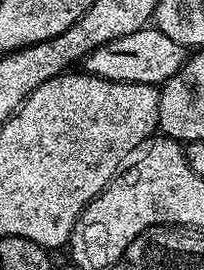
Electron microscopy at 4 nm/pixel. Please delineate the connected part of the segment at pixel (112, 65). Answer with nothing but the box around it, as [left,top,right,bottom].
[83,26,186,86]

